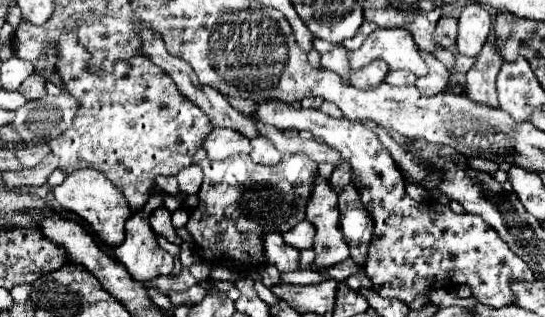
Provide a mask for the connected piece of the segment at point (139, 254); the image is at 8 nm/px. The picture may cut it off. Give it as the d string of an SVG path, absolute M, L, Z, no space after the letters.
M157 192L149 198L149 202L143 206L143 210L137 210L125 224L125 230L127 230L127 238L121 246L115 248L115 256L117 260L129 270L129 274L139 280L139 282L147 282L147 280L153 280L157 276L167 276L171 274L173 270L173 256L167 254L155 240L155 232L151 230L149 226L149 214L153 212L153 208L161 206L163 204L163 194L165 192Z

